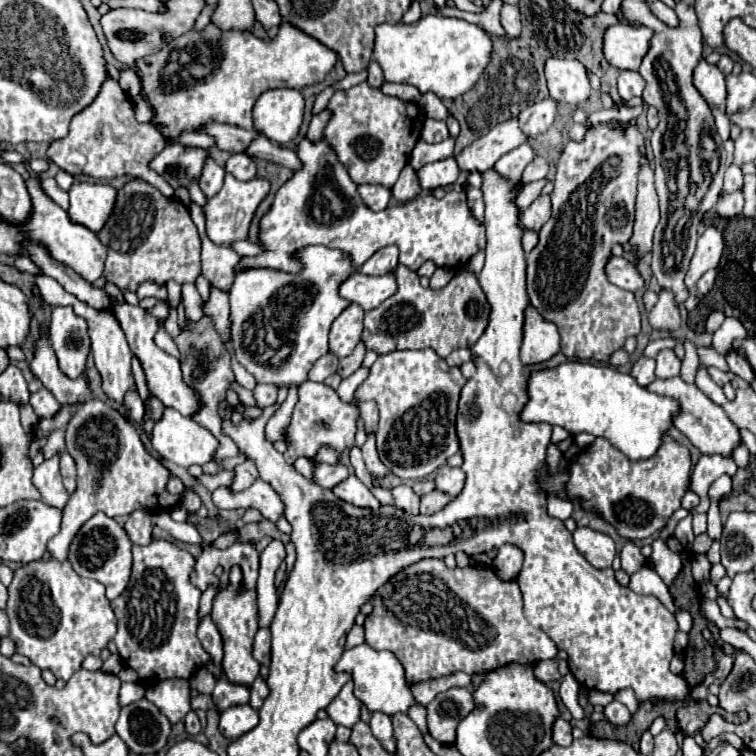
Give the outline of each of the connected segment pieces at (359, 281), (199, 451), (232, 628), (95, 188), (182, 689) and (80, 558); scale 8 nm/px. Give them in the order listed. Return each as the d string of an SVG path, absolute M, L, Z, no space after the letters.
M393 271L381 277L369 277L363 273L355 273L339 289L341 297L349 299L351 303L361 305L365 311L379 307L379 303L395 295L395 291L397 291L397 283L395 283Z
M165 407L163 419L159 423L155 423L155 427L153 427L151 447L167 461L173 461L181 467L191 467L191 465L205 465L205 463L213 461L219 441L213 437L213 433L209 429L201 427L197 421L179 415L179 411L175 411L171 407Z
M233 567L231 577L229 577L229 587L215 595L211 615L223 635L223 649L225 649L223 673L225 673L227 681L231 681L235 685L251 685L255 681L255 677L259 675L259 663L251 655L253 637L259 629L259 625L257 625L259 609L257 609L257 593L255 591L241 593L239 585L241 585L241 571L239 571L239 567Z
M73 183L69 197L69 217L75 223L99 233L115 207L115 187L99 183Z
M165 679L147 689L145 697L153 701L161 713L175 725L191 711L191 689L187 679Z
M99 513L97 517L91 517L79 531L79 535L75 535L71 549L69 549L69 563L73 565L75 573L81 577L91 577L99 583L103 583L107 587L107 597L115 599L119 597L127 583L129 583L129 575L131 575L131 539L127 537L125 529L111 517L107 517L105 513Z

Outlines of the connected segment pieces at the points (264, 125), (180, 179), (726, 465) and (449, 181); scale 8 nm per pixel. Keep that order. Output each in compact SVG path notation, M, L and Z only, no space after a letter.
M271 89L265 91L255 107L255 129L275 143L289 143L297 137L303 121L305 101L299 89Z
M167 143L167 147L151 159L149 167L159 173L173 189L181 185L189 187L193 179L199 179L207 157L209 155L205 149Z
M703 455L699 459L699 463L695 465L693 469L693 475L691 475L691 491L695 491L699 497L701 497L701 503L691 511L693 515L695 513L705 513L709 509L709 501L707 501L707 489L709 485L723 473L729 473L729 475L735 475L737 471L737 465L727 459L727 457L721 457L721 455Z
M453 157L443 159L443 161L435 161L435 163L427 163L425 167L421 167L417 171L419 183L423 189L435 189L435 187L447 187L453 185L459 177L461 169L455 163Z

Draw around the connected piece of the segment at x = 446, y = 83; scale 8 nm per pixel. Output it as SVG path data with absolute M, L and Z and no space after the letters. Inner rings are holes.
M445 15L421 17L415 25L395 23L375 29L373 59L381 65L385 81L415 85L421 93L433 91L437 97L455 99L467 93L491 61L493 43L483 27Z

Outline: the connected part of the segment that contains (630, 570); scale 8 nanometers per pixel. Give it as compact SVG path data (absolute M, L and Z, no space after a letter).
M629 541L629 543L621 549L619 557L621 557L621 569L623 569L627 575L633 575L635 571L639 571L639 569L647 563L647 559L645 559L643 553L641 553L641 547L635 545L633 541Z

